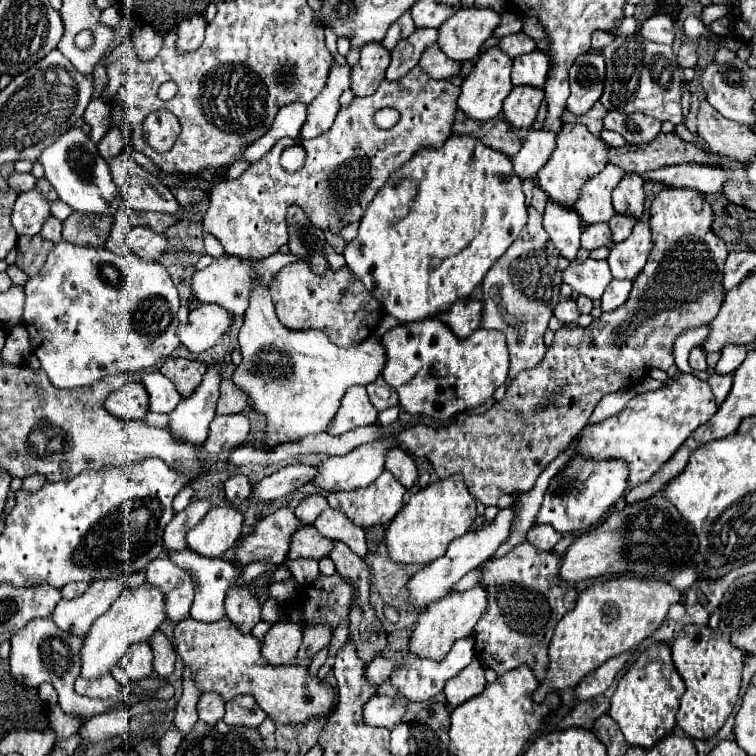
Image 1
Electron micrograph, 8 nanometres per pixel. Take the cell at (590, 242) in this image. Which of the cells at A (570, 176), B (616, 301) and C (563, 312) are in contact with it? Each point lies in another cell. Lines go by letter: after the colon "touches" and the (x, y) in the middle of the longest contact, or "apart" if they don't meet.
A: apart
B: apart
C: apart

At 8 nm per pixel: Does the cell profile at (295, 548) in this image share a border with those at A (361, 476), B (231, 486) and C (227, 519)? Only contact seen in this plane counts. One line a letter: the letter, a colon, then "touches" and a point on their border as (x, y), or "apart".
A: apart
B: apart
C: apart

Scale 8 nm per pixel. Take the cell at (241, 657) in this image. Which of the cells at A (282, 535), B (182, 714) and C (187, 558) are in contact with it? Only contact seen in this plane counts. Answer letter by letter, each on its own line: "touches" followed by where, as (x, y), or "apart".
A: apart
B: touches (192, 679)
C: touches (204, 621)

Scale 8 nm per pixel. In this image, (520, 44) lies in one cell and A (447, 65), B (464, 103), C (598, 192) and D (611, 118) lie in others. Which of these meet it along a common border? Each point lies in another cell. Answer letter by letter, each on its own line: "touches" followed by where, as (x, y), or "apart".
A: apart
B: touches (504, 52)
C: apart
D: apart

